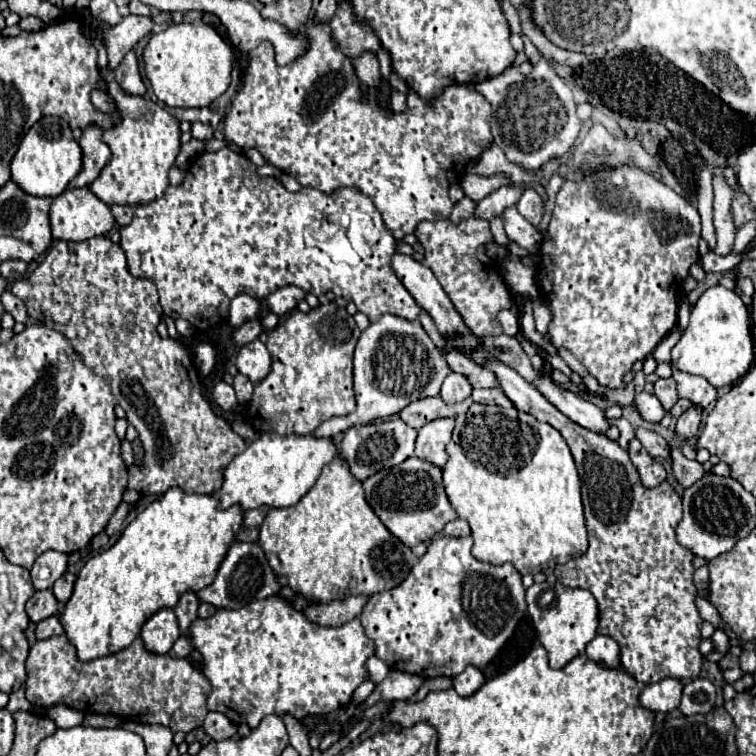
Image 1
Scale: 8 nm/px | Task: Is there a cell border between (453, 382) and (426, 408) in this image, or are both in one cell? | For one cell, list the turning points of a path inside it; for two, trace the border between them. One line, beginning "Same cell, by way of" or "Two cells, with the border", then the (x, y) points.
Two cells, with the border (440, 396), (443, 398), (443, 401), (446, 401), (448, 404), (462, 403), (463, 401), (465, 401), (465, 399), (468, 399), (471, 396)

